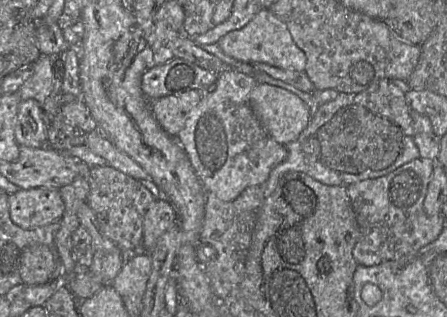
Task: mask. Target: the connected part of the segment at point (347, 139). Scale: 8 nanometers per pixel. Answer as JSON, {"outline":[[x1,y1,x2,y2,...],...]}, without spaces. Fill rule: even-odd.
{"outline":[[352,103,339,109,315,135,321,145,319,160,338,173,358,174,366,170,381,170,390,166,402,152,402,129,366,107]]}

